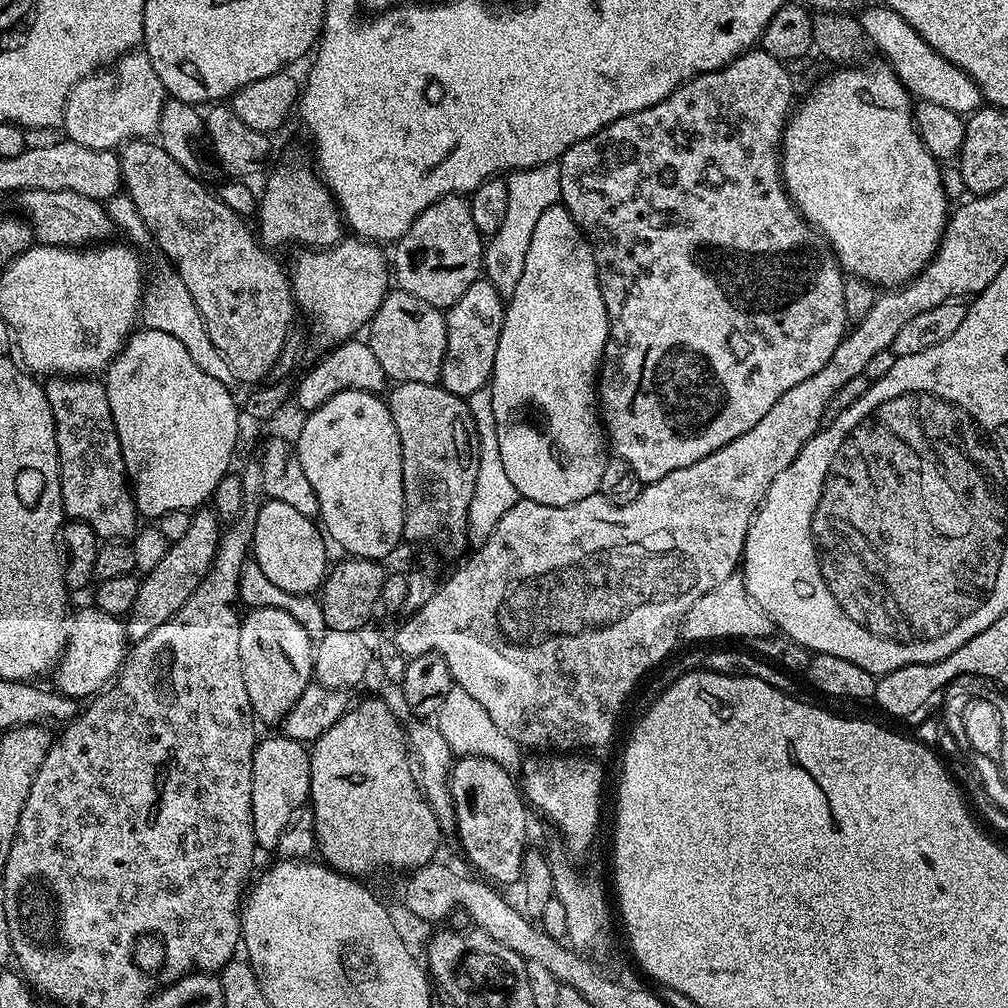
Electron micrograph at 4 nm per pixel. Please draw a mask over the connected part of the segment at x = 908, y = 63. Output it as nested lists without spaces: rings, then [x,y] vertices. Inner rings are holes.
[[[882,4],[866,8],[859,13],[858,19],[867,39],[882,50],[909,93],[925,103],[945,106],[963,116],[971,115],[981,107],[984,99],[980,87],[961,68],[934,51],[896,11]]]

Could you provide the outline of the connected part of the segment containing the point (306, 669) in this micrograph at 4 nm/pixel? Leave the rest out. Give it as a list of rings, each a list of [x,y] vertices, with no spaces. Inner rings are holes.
[[[253,608],[240,625],[240,653],[255,719],[261,725],[279,725],[313,679],[314,640],[287,610]]]

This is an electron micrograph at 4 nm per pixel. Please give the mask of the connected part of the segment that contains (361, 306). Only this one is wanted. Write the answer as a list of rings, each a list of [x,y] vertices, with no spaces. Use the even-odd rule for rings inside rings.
[[[344,238],[331,250],[300,250],[296,261],[290,267],[290,279],[294,299],[312,319],[312,332],[316,335],[318,343],[324,350],[331,349],[337,344],[353,339],[359,330],[367,329],[372,323],[372,315],[380,309],[380,303],[390,291],[390,260],[384,257],[384,252],[379,243],[363,238]]]

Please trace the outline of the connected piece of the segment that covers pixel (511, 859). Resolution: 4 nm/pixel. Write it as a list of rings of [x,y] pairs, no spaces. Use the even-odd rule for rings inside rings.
[[[481,756],[459,757],[453,763],[450,777],[452,803],[456,806],[455,831],[460,832],[460,844],[469,862],[481,873],[476,872],[496,886],[519,885],[524,874],[530,808],[517,781],[515,784],[512,780],[513,773]],[[464,788],[472,788],[472,793],[464,796]]]

